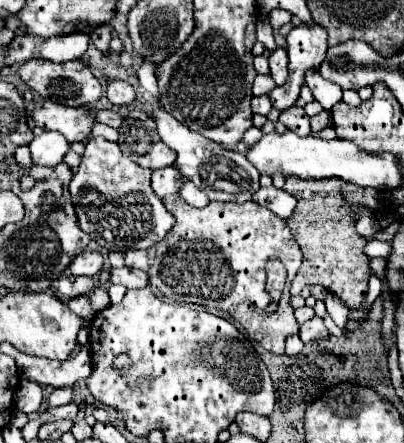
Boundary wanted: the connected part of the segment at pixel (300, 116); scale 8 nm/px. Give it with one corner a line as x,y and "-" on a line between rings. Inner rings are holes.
291,106
287,110
281,112
281,118
279,118
281,124
287,126
287,130
293,130
295,134
299,136
307,136
309,134
309,122
307,122
307,114
303,108
299,106

